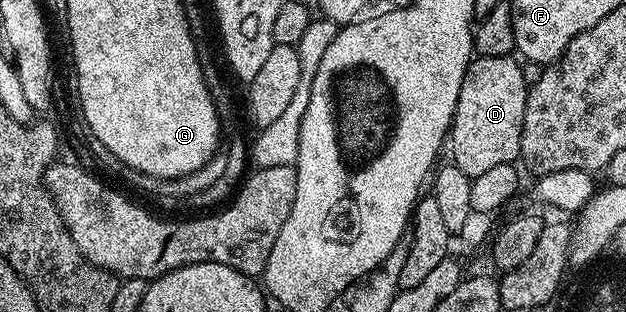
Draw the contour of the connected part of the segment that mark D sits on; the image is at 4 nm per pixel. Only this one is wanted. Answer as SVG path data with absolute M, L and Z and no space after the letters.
M515 55L499 56L498 58L490 58L489 56L476 56L472 63L469 64L466 74L462 78L462 90L458 90L458 106L452 115L452 130L450 133L450 148L452 144L451 163L458 166L458 170L462 170L462 174L473 177L483 174L485 170L490 170L494 166L502 166L503 164L511 164L520 155L520 143L522 142L522 118L526 114L526 98L530 87L529 81L524 81L524 72L520 69L521 61Z

